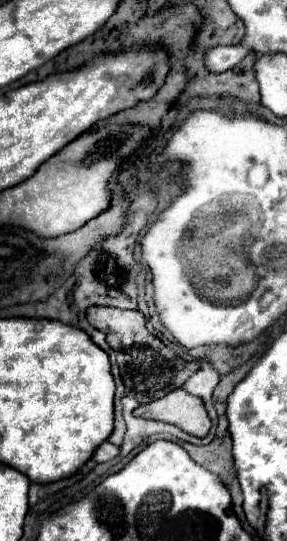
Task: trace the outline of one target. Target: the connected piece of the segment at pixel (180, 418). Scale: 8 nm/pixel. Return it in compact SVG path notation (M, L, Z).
M182 388L172 390L164 398L154 400L150 404L142 404L140 408L134 410L134 416L174 424L198 438L204 438L210 430L210 418L206 414L204 402Z

